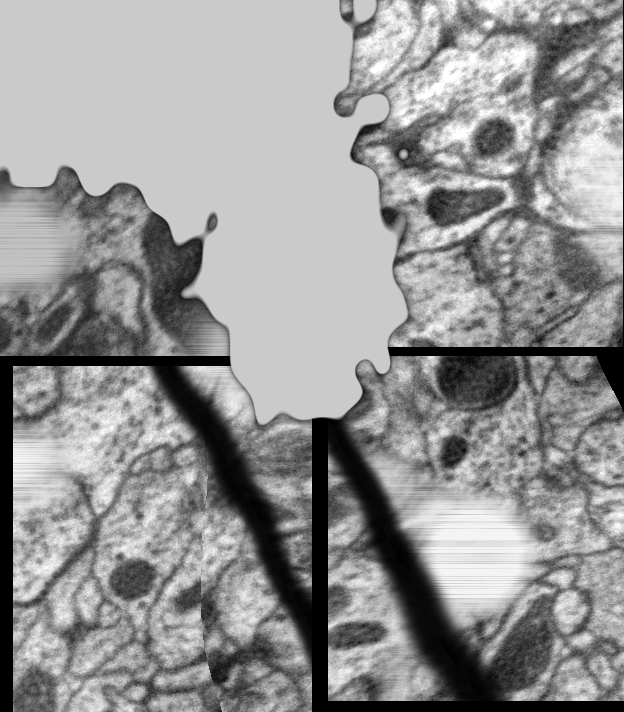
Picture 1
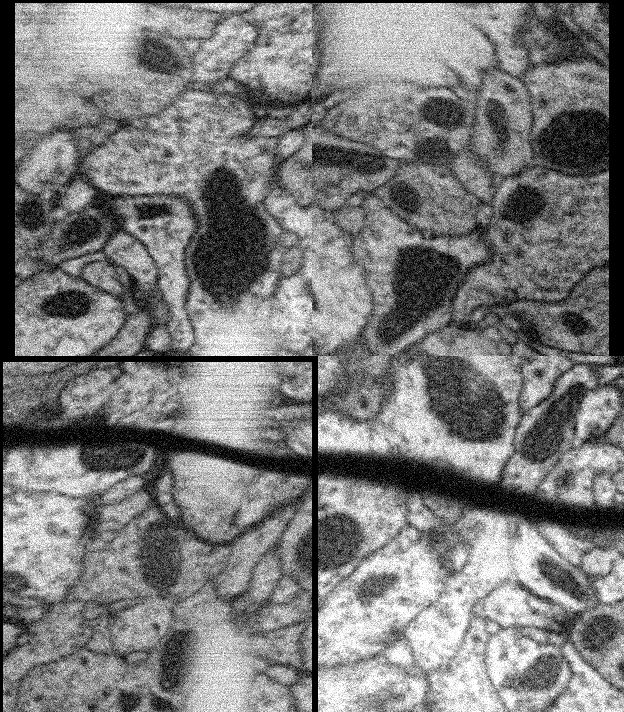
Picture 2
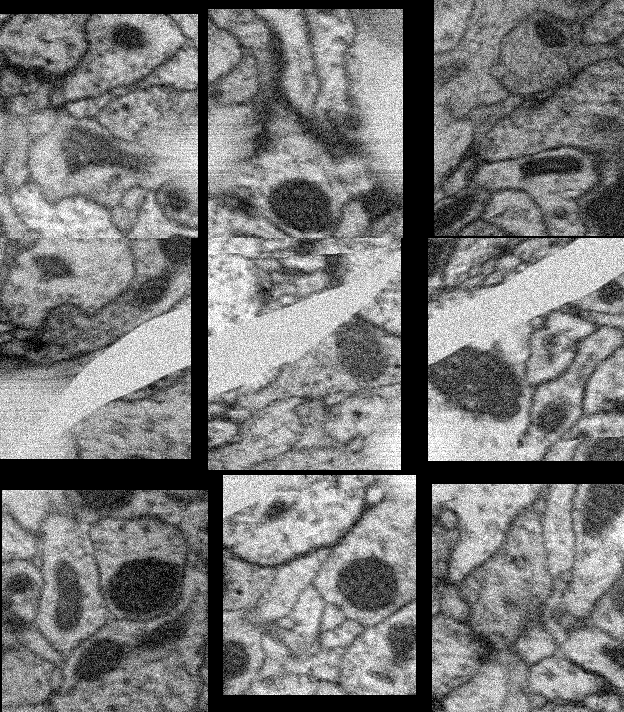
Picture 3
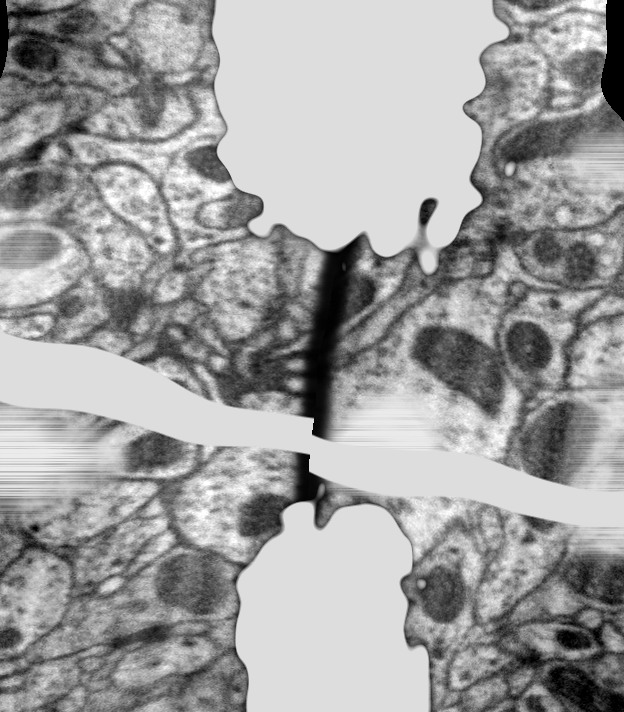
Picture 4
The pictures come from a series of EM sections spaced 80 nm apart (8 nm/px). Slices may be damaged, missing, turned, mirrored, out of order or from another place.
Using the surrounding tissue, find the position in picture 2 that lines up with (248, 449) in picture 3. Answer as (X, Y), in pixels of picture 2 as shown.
(29, 653)

